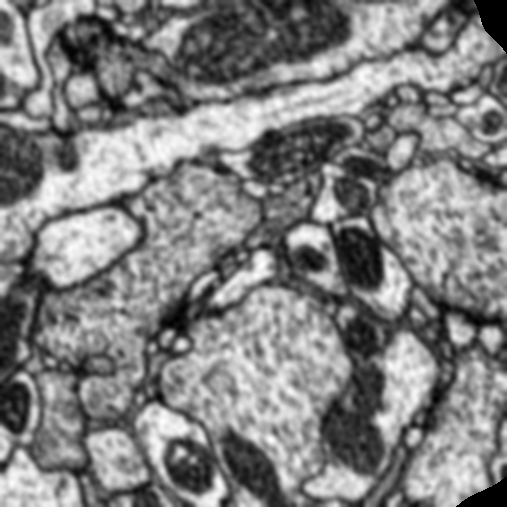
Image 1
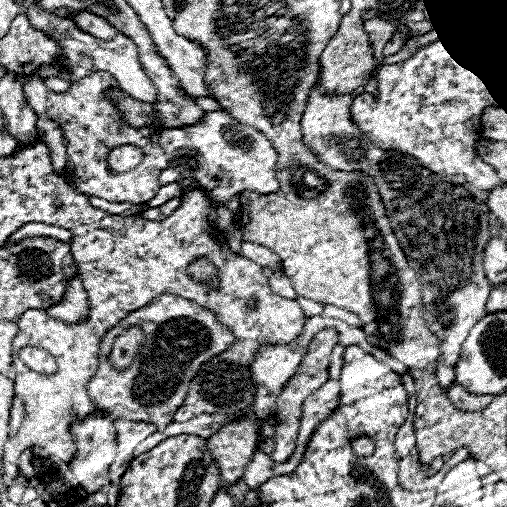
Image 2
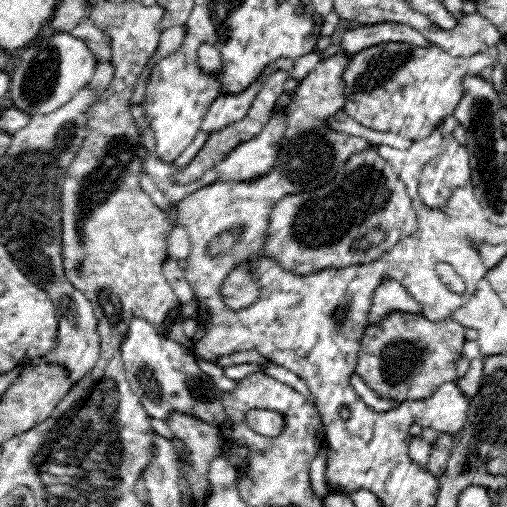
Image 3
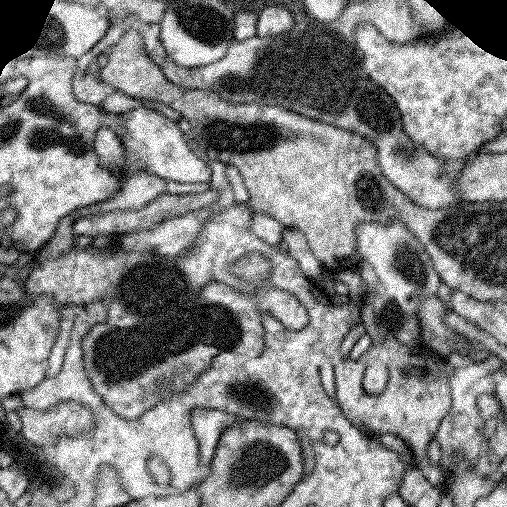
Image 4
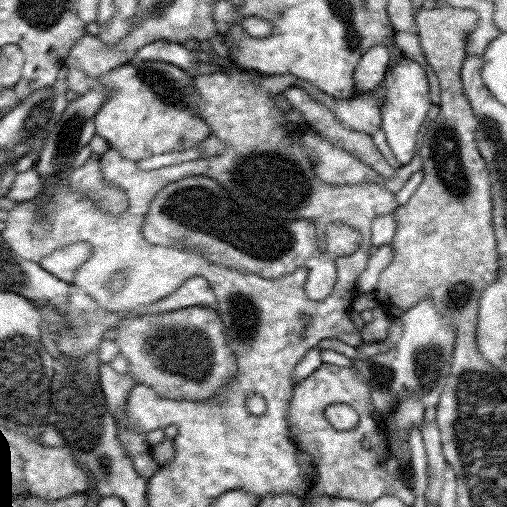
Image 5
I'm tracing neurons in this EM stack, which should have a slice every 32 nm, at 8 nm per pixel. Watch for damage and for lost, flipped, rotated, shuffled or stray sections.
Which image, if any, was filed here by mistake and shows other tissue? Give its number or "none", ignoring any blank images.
1

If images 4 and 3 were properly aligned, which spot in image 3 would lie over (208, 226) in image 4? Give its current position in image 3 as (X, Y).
(218, 183)

